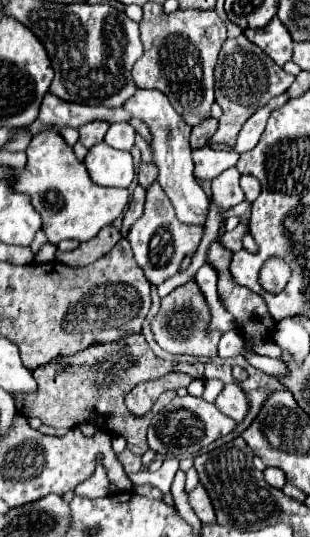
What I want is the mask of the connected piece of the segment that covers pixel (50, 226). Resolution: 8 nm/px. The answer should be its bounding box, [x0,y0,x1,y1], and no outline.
[16,130,130,244]

